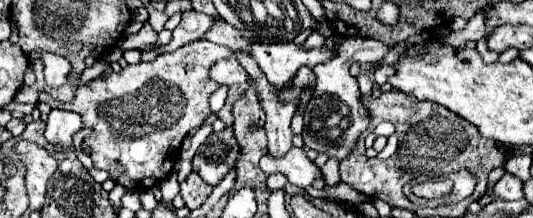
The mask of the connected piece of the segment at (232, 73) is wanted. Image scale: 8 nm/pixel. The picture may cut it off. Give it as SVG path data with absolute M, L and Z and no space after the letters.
M222 58L210 68L210 76L218 84L244 84L248 82L246 72L238 66L234 58Z

